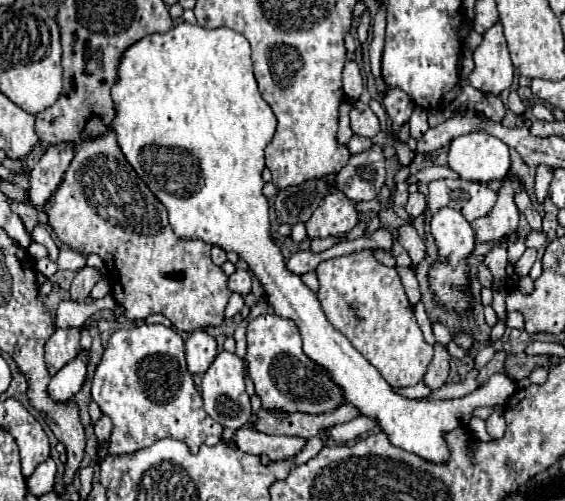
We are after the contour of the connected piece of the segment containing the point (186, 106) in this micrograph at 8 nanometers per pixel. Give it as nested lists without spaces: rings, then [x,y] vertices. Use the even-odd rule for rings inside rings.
[[[181,22],[169,32],[149,34],[129,48],[125,48],[119,68],[117,82],[111,88],[115,104],[115,120],[111,130],[117,134],[121,152],[149,190],[161,200],[169,212],[169,224],[181,240],[203,240],[211,246],[219,246],[225,252],[235,252],[249,264],[249,270],[259,280],[273,312],[281,318],[293,320],[303,336],[303,352],[321,366],[329,378],[343,390],[347,404],[353,404],[361,416],[377,422],[377,428],[389,438],[389,442],[405,452],[417,454],[419,458],[445,464],[449,462],[449,446],[445,436],[465,426],[477,406],[507,404],[517,390],[515,382],[503,374],[493,374],[483,386],[463,398],[433,400],[433,398],[405,398],[385,382],[377,368],[367,362],[345,334],[341,334],[325,316],[317,294],[307,288],[301,278],[287,270],[281,248],[273,240],[269,204],[263,194],[261,172],[265,168],[265,146],[275,136],[275,114],[269,104],[261,98],[253,76],[249,42],[231,28],[207,30],[199,24]]]

